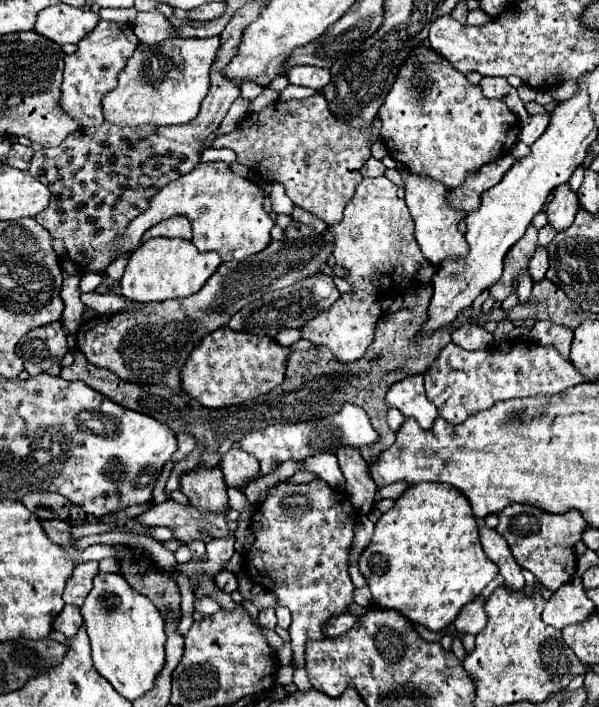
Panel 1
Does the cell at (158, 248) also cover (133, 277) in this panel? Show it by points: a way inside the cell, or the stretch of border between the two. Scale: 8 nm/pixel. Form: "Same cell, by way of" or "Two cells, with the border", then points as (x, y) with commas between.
Same cell, by way of (153, 258), (134, 271)

